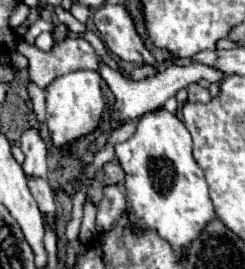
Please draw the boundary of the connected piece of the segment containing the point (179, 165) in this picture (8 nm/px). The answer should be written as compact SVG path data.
M165 108L143 114L135 134L115 144L115 154L125 172L125 198L133 226L155 228L179 252L215 218L205 174L191 154L191 134L175 114Z

